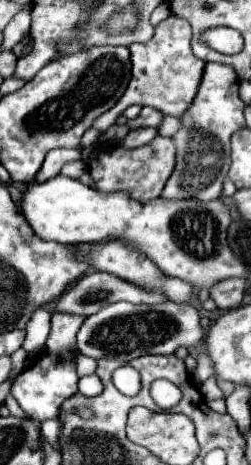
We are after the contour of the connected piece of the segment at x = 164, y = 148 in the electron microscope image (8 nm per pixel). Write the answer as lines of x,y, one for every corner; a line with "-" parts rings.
156,136
152,144
142,148
122,148
122,146
104,146
102,152
98,152
90,162
90,174
94,178
94,188
102,192
116,192
124,190
134,200
152,200
158,198
164,184
168,182
170,174
176,166
176,146
169,137

